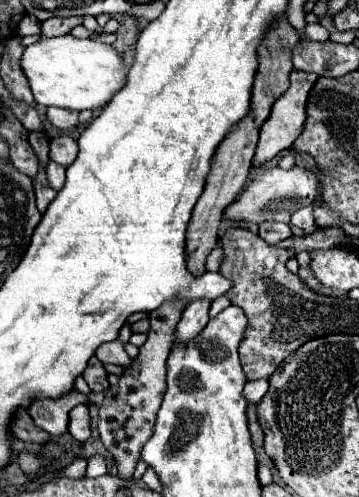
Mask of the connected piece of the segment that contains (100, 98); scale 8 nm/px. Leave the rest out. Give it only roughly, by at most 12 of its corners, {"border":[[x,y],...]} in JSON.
{"border":[[70,33],[26,47],[40,105],[102,109],[128,81],[116,47]]}

